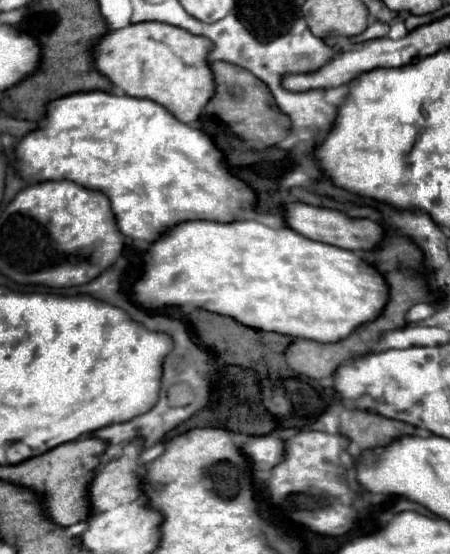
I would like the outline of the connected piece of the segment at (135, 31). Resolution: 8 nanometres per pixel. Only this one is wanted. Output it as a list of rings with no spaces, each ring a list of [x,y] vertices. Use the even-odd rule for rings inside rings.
[[[139,22],[121,30],[107,30],[93,46],[95,68],[127,96],[147,98],[171,112],[177,120],[191,124],[215,92],[207,54],[211,42],[187,34],[163,22]]]

